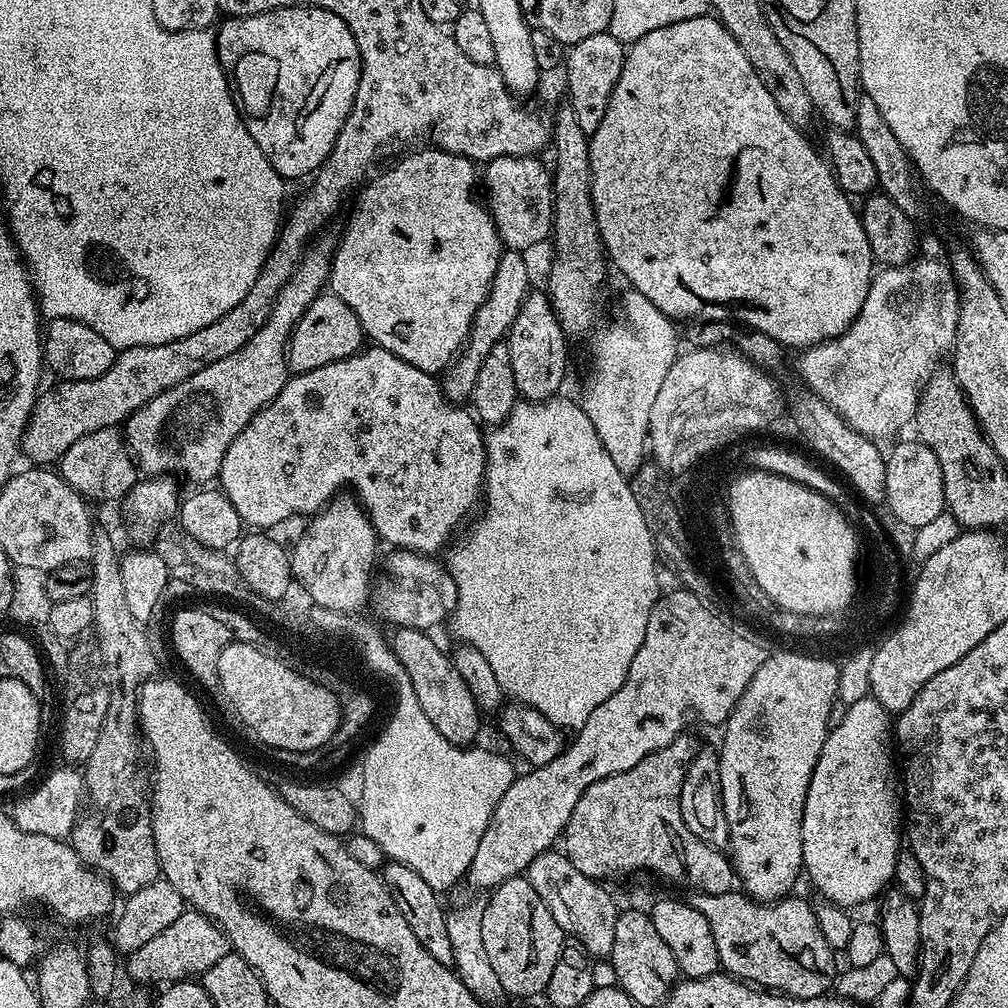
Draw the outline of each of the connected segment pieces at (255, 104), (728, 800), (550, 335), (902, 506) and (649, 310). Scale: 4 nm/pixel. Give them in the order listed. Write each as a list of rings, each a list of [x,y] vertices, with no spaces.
[[[279,8],[253,16],[233,16],[223,22],[225,24],[221,28],[215,29],[216,53],[220,64],[224,67],[225,74],[228,75],[236,107],[240,109],[240,117],[244,120],[246,130],[250,130],[250,138],[254,138],[254,142],[258,142],[258,150],[262,150],[262,154],[266,154],[270,166],[274,166],[274,170],[279,176],[285,178],[291,178],[291,176],[311,177],[330,154],[330,150],[350,114],[350,106],[354,106],[354,98],[358,94],[360,55],[358,54],[358,42],[354,38],[354,34],[350,34],[350,26],[346,26],[346,22],[342,22],[342,18],[338,18],[338,14],[325,8]]]
[[[776,652],[769,655],[758,666],[750,686],[738,698],[734,710],[729,714],[728,719],[722,725],[724,731],[724,741],[718,744],[720,753],[720,769],[722,770],[722,802],[724,803],[724,813],[726,822],[730,826],[730,859],[734,869],[734,876],[740,880],[743,891],[751,896],[753,900],[761,902],[775,902],[793,891],[792,883],[796,880],[796,875],[801,875],[804,867],[804,855],[802,854],[802,814],[806,806],[806,794],[810,790],[810,778],[814,774],[814,766],[818,762],[818,754],[822,754],[822,746],[826,742],[830,727],[828,719],[833,702],[837,698],[839,690],[839,670],[840,664],[835,660],[823,660],[820,656],[803,656],[800,652]]]
[[[529,291],[518,310],[518,318],[510,326],[506,343],[510,350],[510,362],[514,365],[516,391],[525,401],[551,400],[561,391],[564,375],[568,372],[568,344],[562,326],[552,309],[547,291]]]
[[[919,438],[901,439],[901,444],[891,445],[892,453],[887,453],[886,486],[884,487],[885,505],[897,522],[909,530],[915,530],[931,522],[946,510],[942,466],[938,464],[938,454],[930,450]]]
[[[625,289],[618,314],[622,318],[611,328],[595,333],[590,354],[592,364],[580,405],[606,446],[614,466],[630,478],[645,463],[650,409],[667,371],[679,355],[680,346],[677,325],[644,294]]]

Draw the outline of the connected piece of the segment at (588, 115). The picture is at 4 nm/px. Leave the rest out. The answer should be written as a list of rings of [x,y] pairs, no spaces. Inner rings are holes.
[[[608,31],[590,34],[590,38],[582,38],[582,42],[571,45],[567,49],[568,96],[566,100],[571,104],[574,118],[578,118],[578,126],[582,126],[584,132],[590,134],[598,130],[598,122],[602,122],[602,114],[606,114],[610,94],[622,74],[625,55],[625,45],[620,43],[617,36],[611,36]]]

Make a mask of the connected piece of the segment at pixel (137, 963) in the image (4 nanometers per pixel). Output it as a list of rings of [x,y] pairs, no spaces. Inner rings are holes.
[[[185,910],[171,926],[166,926],[158,938],[150,938],[146,946],[138,946],[138,950],[127,953],[126,971],[130,979],[137,985],[148,984],[151,980],[187,980],[200,978],[214,962],[226,958],[230,945],[226,934],[206,914],[195,910]]]

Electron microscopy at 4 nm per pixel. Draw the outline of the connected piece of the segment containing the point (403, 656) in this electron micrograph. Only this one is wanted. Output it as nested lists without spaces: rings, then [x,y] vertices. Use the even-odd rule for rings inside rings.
[[[400,626],[397,632],[390,636],[392,652],[402,662],[406,674],[410,678],[410,686],[414,686],[416,704],[422,706],[422,714],[434,722],[434,730],[442,734],[452,744],[468,746],[480,732],[480,707],[470,695],[470,686],[462,682],[462,674],[454,670],[454,662],[447,651],[443,652],[426,633],[420,632],[416,626]]]

